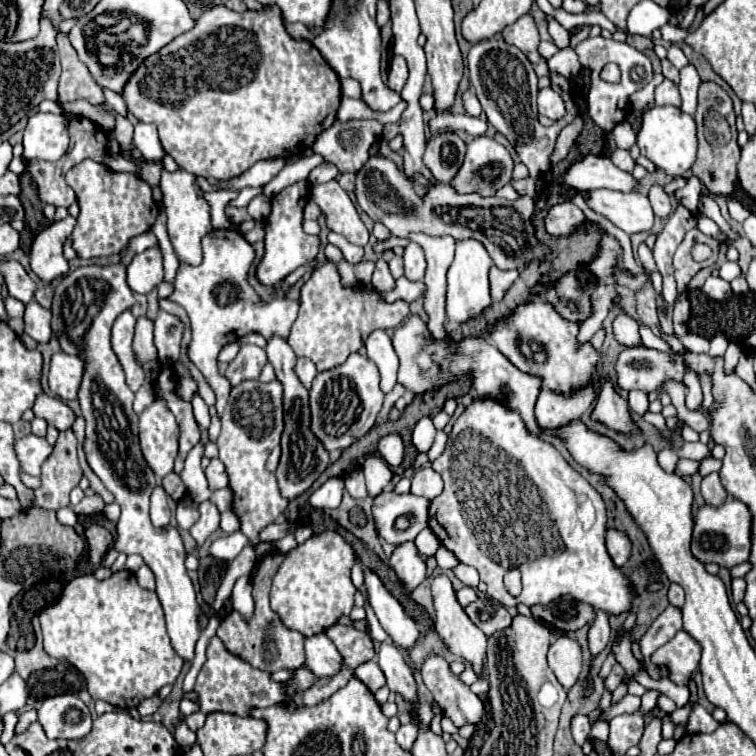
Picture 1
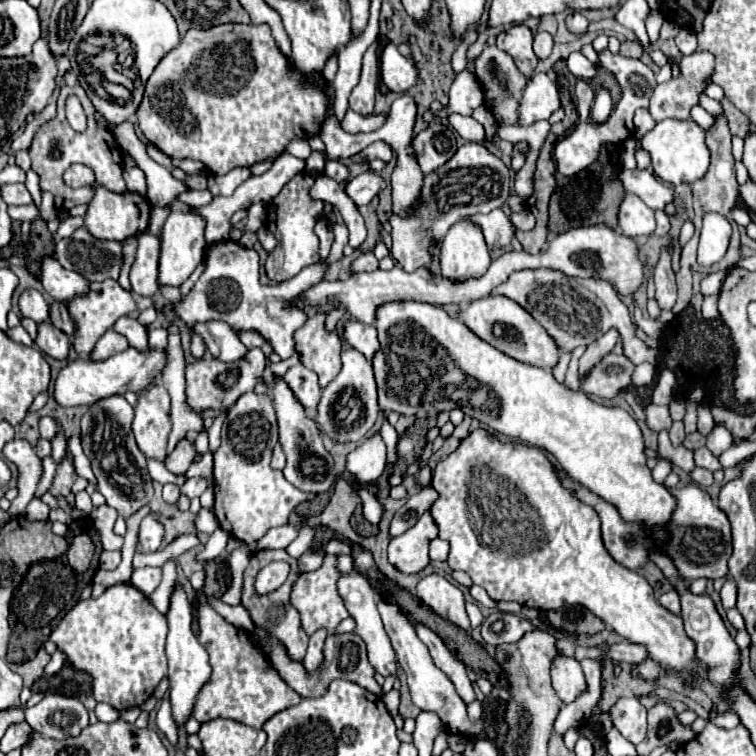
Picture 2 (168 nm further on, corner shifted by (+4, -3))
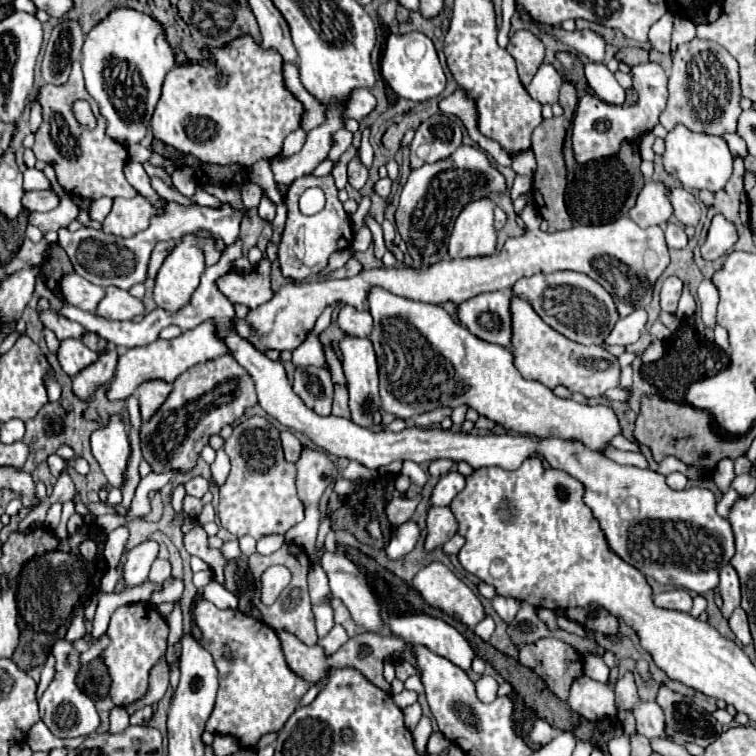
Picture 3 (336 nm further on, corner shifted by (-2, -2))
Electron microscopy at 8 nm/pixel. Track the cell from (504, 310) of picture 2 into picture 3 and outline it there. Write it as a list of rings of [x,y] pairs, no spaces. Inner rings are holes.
[[[493,291],[459,305],[459,321],[479,339],[511,349],[511,293]]]

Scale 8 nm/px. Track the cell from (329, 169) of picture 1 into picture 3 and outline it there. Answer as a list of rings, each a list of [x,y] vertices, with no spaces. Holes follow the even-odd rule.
[[[357,151],[355,157],[349,161],[347,171],[349,171],[349,185],[355,187],[355,189],[361,189],[361,187],[365,185],[365,181],[367,181],[367,167],[361,163],[359,151]]]

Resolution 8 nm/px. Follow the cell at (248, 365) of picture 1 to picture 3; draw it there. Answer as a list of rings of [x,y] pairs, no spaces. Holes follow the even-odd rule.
[[[221,355],[217,359],[197,363],[193,365],[193,369],[187,369],[181,377],[177,377],[175,387],[171,395],[167,397],[165,405],[161,405],[161,409],[147,423],[143,423],[141,427],[143,459],[149,461],[153,471],[165,471],[167,467],[183,469],[183,471],[193,469],[201,449],[209,443],[209,437],[219,433],[221,427],[237,421],[245,413],[245,409],[253,405],[257,405],[257,393],[255,393],[253,379],[249,377],[249,373],[245,373],[245,369],[231,355]]]

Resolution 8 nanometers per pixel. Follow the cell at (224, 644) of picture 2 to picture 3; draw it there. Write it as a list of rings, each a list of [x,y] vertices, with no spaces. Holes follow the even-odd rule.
[[[205,599],[195,605],[195,621],[203,631],[201,645],[213,655],[219,669],[217,703],[205,729],[209,733],[235,735],[247,749],[263,733],[281,731],[289,715],[299,707],[309,683],[287,667],[277,633],[269,625],[243,615],[239,609],[223,611]]]

